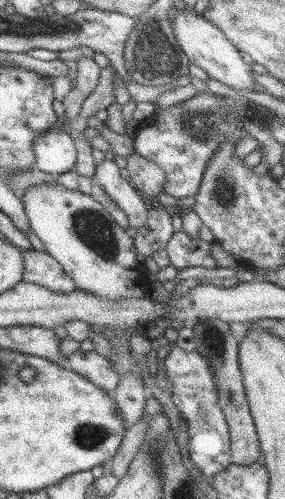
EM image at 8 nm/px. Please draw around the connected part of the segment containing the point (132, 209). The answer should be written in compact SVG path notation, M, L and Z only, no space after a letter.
M112 160L97 162L92 178L114 205L125 214L128 227L136 229L144 223L149 203L129 181L120 176L119 168Z

